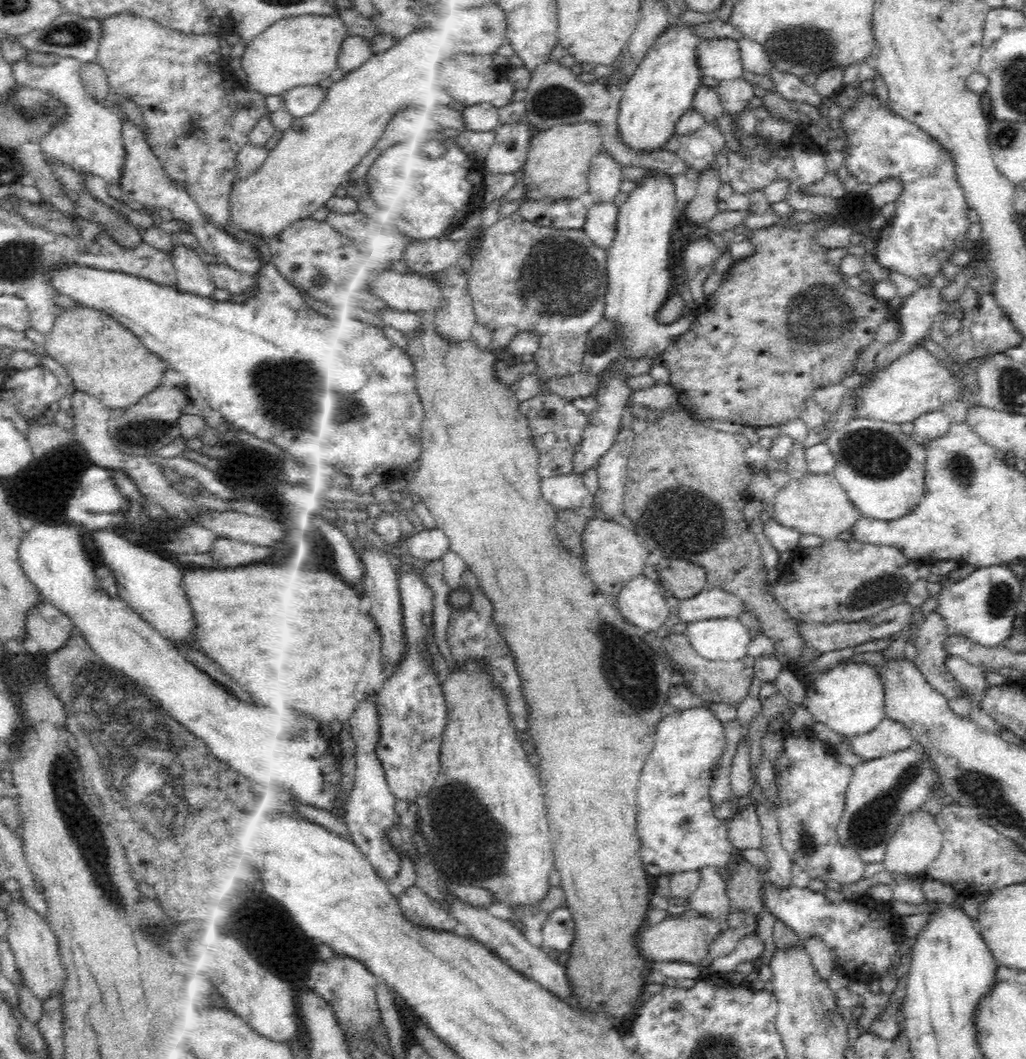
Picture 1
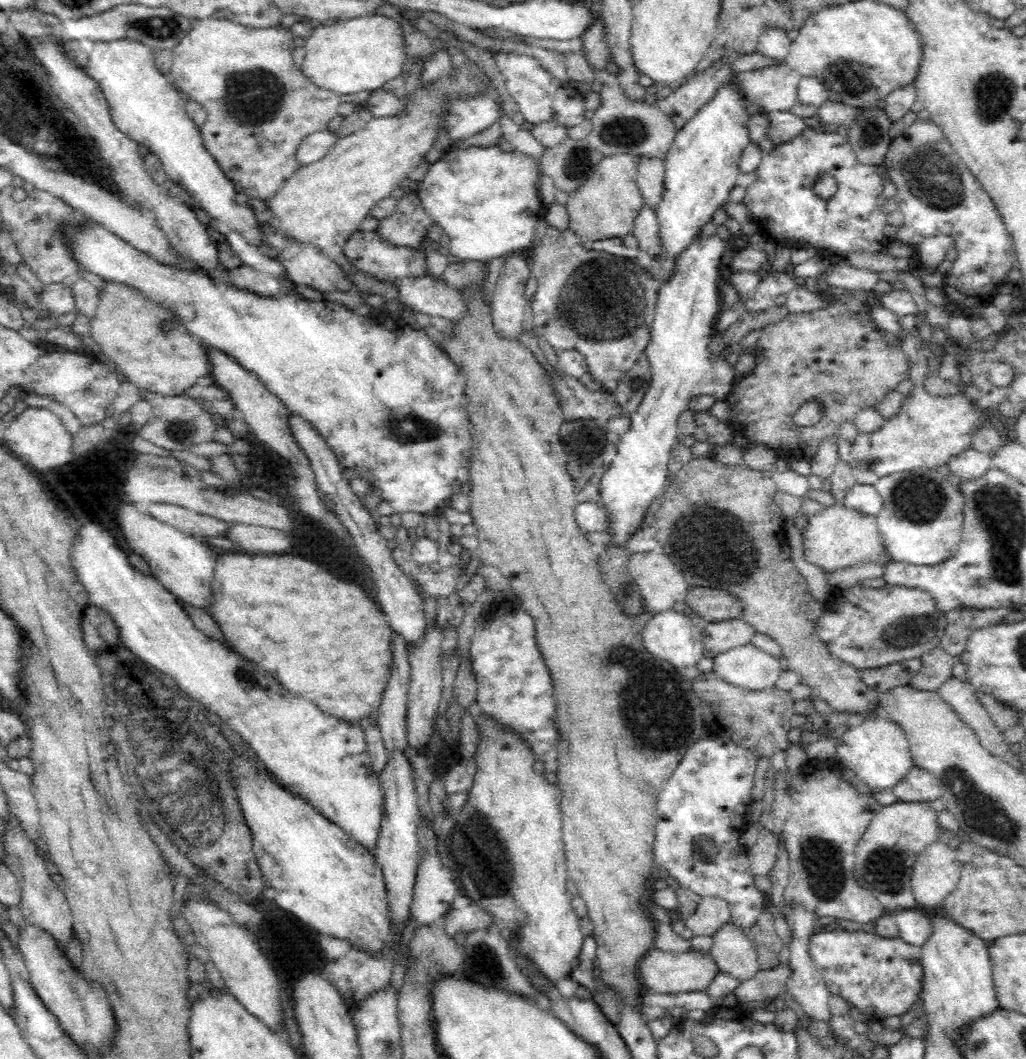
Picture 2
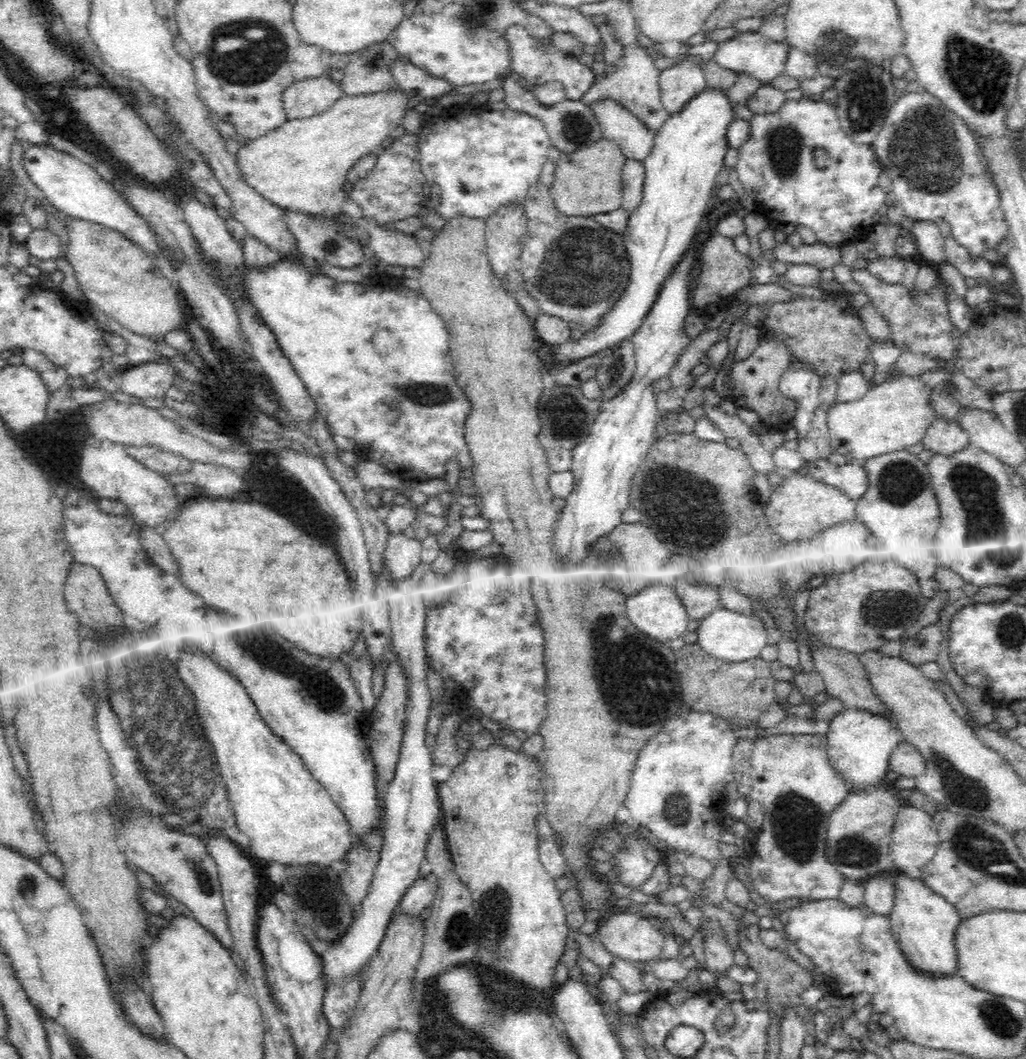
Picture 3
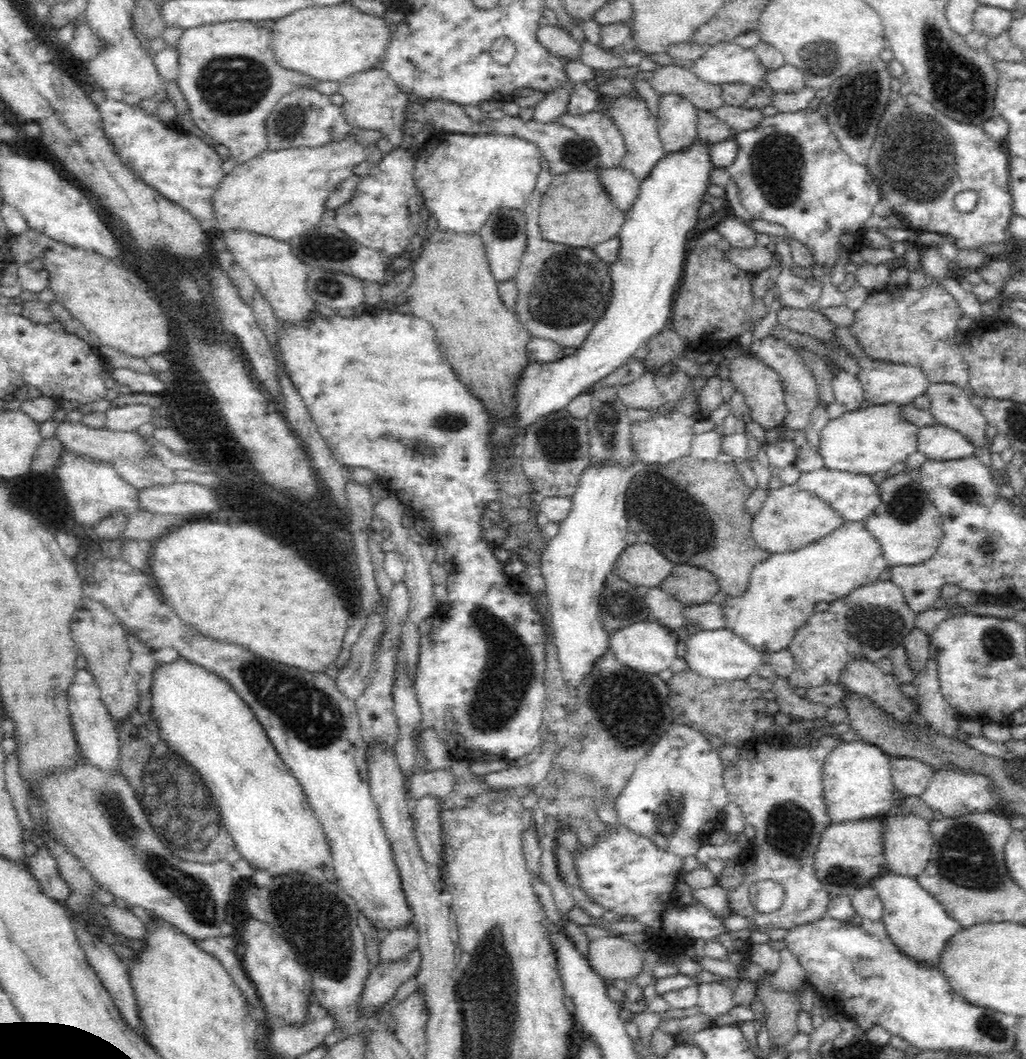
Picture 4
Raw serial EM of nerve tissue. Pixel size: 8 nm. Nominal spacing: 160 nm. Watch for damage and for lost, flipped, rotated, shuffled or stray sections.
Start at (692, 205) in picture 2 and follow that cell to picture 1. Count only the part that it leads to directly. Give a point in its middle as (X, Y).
(662, 90)

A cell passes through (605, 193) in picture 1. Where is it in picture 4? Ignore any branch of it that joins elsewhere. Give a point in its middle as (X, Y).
(599, 128)

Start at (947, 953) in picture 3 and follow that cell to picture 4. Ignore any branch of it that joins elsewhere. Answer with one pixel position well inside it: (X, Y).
(919, 925)

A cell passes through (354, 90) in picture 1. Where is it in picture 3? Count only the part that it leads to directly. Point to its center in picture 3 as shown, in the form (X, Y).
(302, 166)

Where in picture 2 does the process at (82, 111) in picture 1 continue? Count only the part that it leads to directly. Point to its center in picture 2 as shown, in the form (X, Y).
(146, 109)

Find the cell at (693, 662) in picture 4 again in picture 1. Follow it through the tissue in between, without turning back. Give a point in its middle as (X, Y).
(716, 639)

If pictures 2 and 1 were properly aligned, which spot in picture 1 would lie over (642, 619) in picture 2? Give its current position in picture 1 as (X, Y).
(606, 589)

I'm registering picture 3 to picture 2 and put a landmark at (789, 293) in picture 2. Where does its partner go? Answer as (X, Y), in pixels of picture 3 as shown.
(779, 270)

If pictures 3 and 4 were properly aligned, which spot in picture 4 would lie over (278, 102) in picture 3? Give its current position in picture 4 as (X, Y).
(271, 133)

